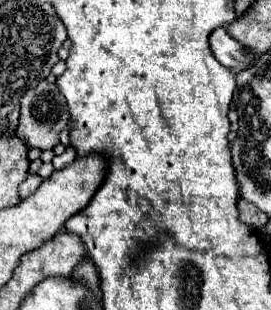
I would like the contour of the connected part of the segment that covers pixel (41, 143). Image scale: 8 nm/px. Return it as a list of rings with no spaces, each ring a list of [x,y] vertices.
[[[42,81],[42,83],[38,83],[38,87],[26,91],[26,95],[20,101],[20,121],[18,121],[16,137],[22,139],[28,149],[46,151],[46,149],[56,147],[60,143],[58,135],[66,125],[68,125],[68,107],[66,107],[66,99],[58,91],[58,87]]]

